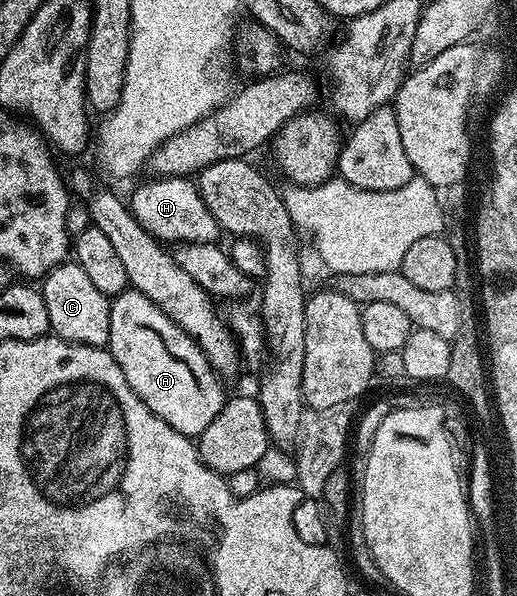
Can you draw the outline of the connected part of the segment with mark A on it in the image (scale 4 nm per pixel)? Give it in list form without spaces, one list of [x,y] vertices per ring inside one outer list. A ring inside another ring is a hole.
[[[127,287],[110,302],[109,351],[116,359],[128,387],[168,427],[197,439],[220,415],[228,400],[223,378],[210,366],[204,351],[148,295]]]

